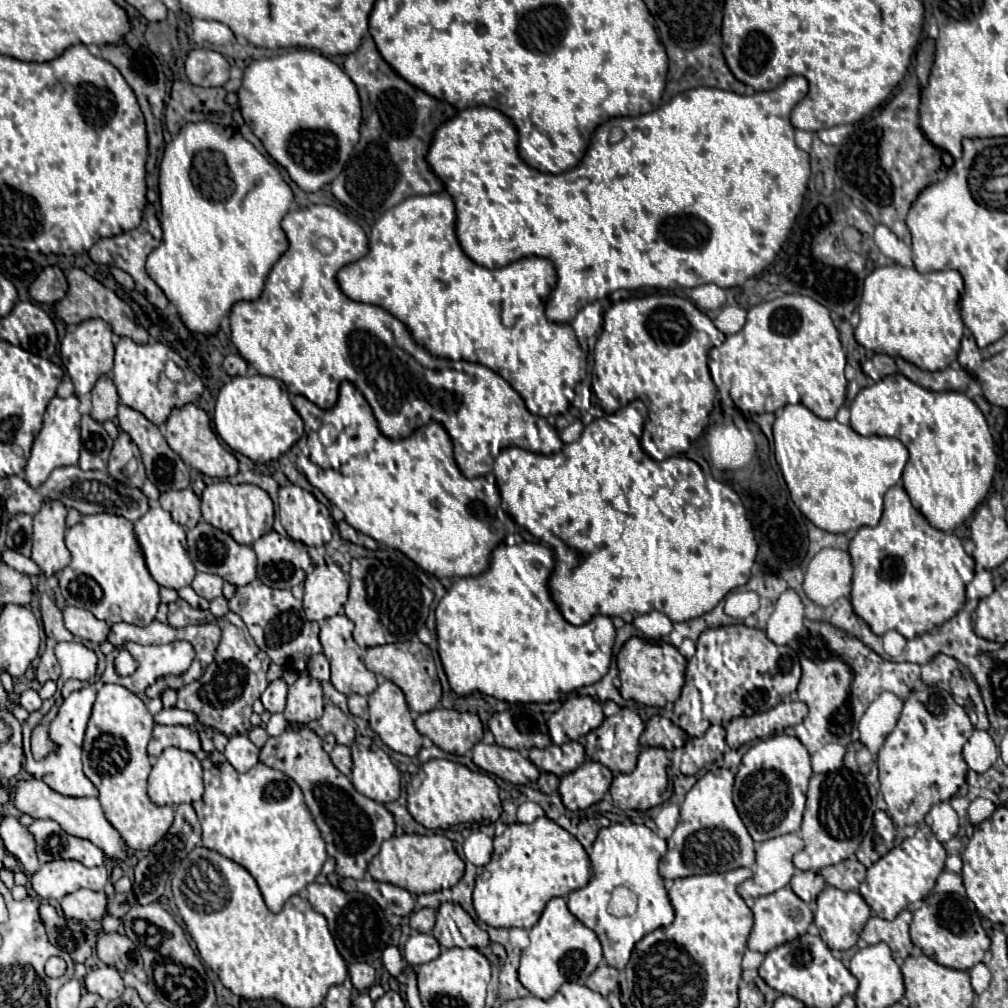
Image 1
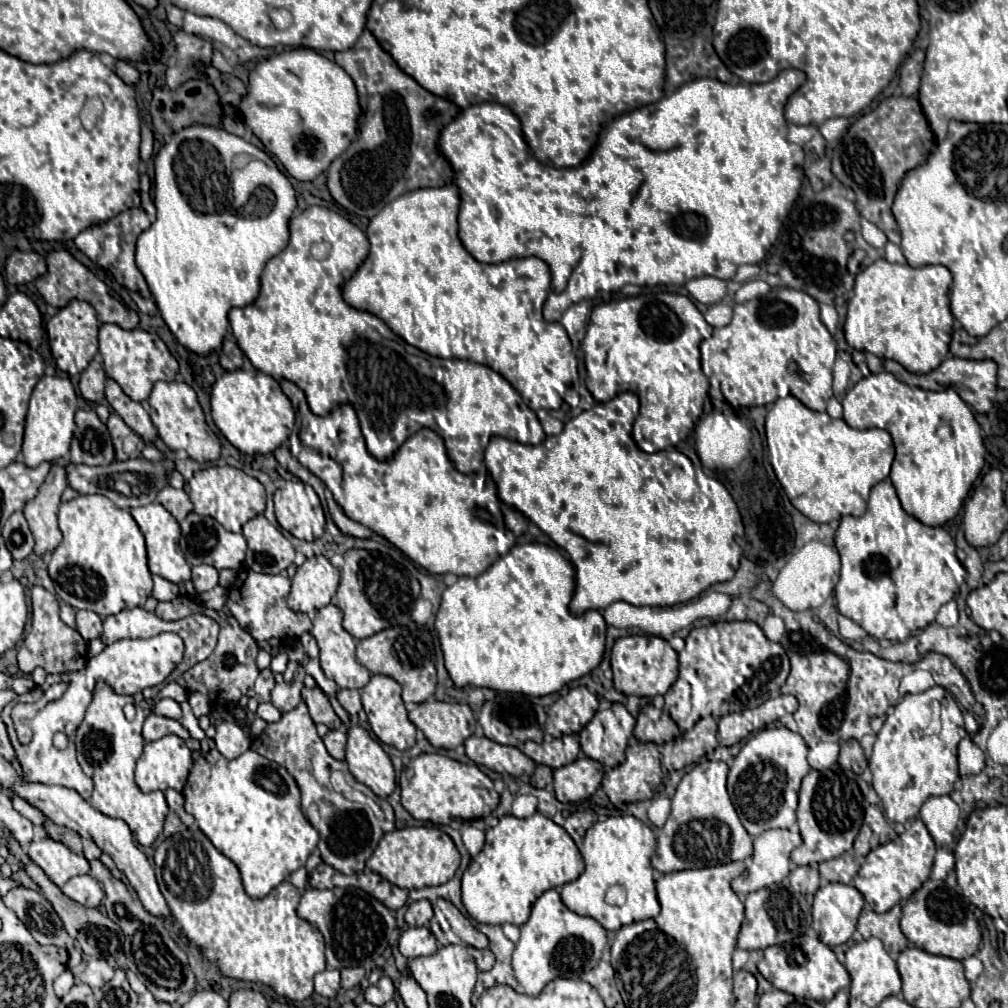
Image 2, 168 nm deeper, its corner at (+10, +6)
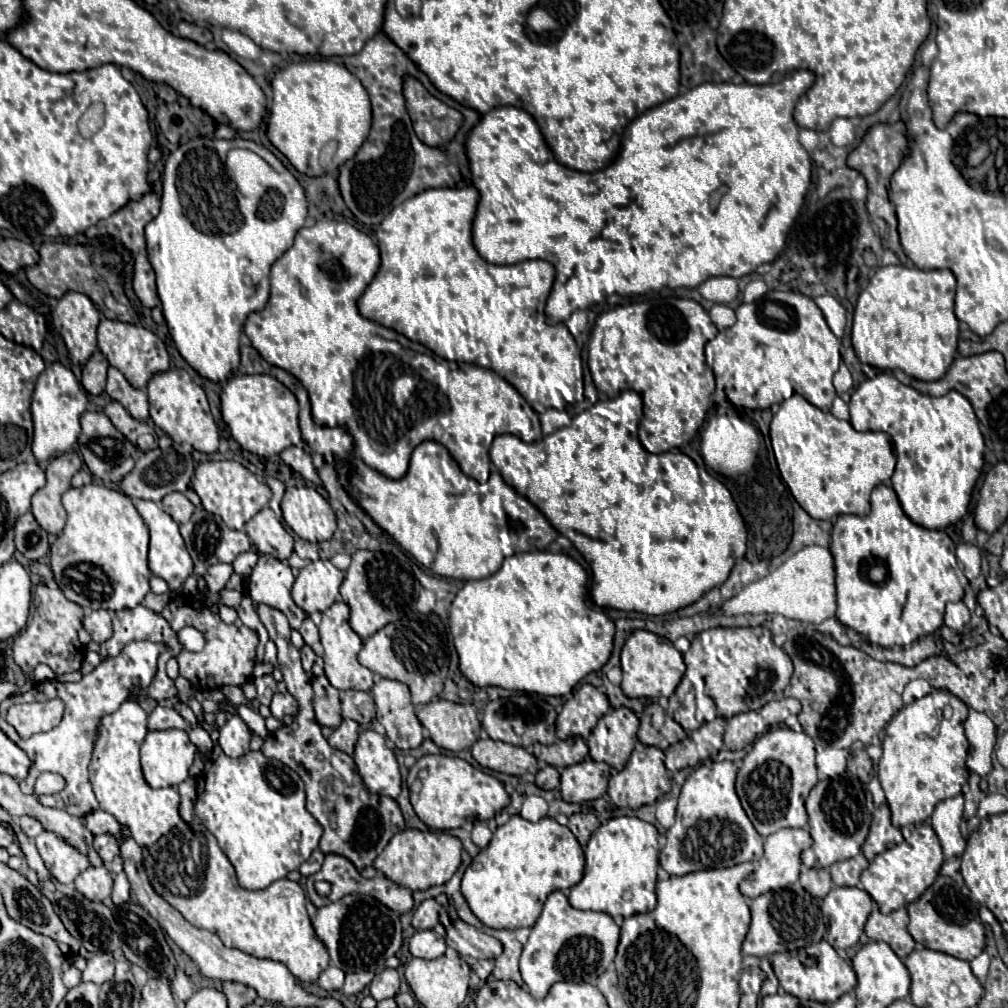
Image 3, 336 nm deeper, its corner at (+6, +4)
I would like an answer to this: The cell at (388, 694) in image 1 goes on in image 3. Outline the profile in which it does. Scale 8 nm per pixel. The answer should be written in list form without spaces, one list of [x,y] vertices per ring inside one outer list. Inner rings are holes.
[[[382,678],[372,688],[376,718],[386,728],[386,736],[398,750],[418,748],[424,740],[424,728],[416,718],[410,690],[398,680]]]

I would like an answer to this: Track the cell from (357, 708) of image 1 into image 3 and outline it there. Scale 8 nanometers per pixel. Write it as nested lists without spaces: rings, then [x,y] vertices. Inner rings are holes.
[[[346,690],[342,692],[342,716],[356,720],[360,726],[366,726],[374,720],[376,706],[370,692]]]

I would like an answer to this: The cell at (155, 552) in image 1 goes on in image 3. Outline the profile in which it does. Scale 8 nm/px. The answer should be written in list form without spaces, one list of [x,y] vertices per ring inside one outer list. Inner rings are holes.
[[[134,500],[136,510],[140,512],[142,520],[146,522],[148,530],[150,530],[150,550],[148,550],[148,568],[154,576],[166,580],[170,592],[178,594],[182,592],[182,584],[184,580],[192,574],[192,558],[186,550],[186,544],[178,532],[178,524],[172,520],[172,516],[168,516],[156,502],[150,500]]]

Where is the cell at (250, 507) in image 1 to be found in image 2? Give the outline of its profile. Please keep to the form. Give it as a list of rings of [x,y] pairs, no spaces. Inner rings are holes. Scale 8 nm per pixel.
[[[212,466],[206,470],[198,470],[188,482],[188,486],[190,486],[190,500],[194,504],[194,512],[218,520],[230,532],[242,532],[242,526],[248,520],[262,514],[266,506],[264,486],[256,478],[232,466]]]

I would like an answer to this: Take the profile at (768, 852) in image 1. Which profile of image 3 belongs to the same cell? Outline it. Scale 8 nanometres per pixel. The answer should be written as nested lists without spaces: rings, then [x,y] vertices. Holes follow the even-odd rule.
[[[782,828],[774,834],[770,834],[764,840],[764,856],[758,862],[758,868],[740,884],[740,892],[748,898],[756,898],[768,890],[786,888],[788,884],[794,884],[800,876],[800,854],[802,850],[812,846],[812,836],[808,830],[794,830],[794,828]]]

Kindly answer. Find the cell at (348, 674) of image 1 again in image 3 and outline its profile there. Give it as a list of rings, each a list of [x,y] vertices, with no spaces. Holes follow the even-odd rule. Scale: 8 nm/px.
[[[342,600],[334,602],[322,614],[322,622],[320,622],[318,628],[320,642],[324,646],[324,672],[326,672],[326,678],[330,680],[330,684],[334,688],[338,688],[338,690],[364,690],[364,692],[368,692],[372,688],[372,684],[374,684],[374,672],[364,668],[358,662],[358,652],[362,648],[362,640],[350,628],[348,618],[350,618],[350,608]]]

